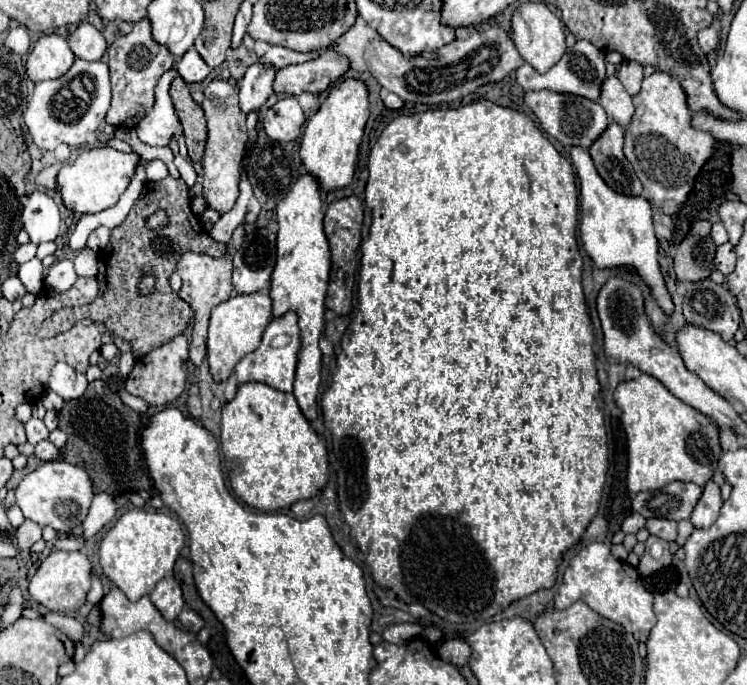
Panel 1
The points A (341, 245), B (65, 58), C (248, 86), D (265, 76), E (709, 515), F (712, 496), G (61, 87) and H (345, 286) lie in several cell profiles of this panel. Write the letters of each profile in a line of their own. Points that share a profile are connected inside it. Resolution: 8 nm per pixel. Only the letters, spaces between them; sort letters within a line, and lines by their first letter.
A H
B
C D
E F
G

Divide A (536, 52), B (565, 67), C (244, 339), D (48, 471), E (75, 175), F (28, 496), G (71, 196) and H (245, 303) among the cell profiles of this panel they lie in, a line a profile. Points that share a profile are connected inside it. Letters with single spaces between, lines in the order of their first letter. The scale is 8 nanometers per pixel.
A
B
C H
D F
E G

